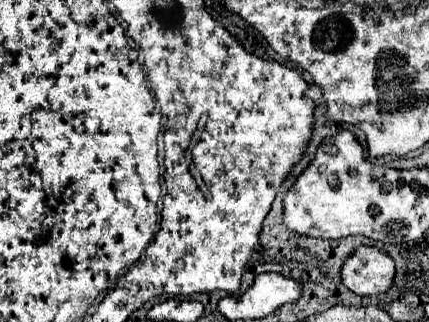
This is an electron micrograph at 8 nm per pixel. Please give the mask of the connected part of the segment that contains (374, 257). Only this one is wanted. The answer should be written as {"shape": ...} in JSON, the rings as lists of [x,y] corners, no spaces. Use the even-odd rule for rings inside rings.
{"shape":[[[376,247],[356,249],[342,267],[342,283],[356,295],[378,295],[394,283],[394,259]]]}

